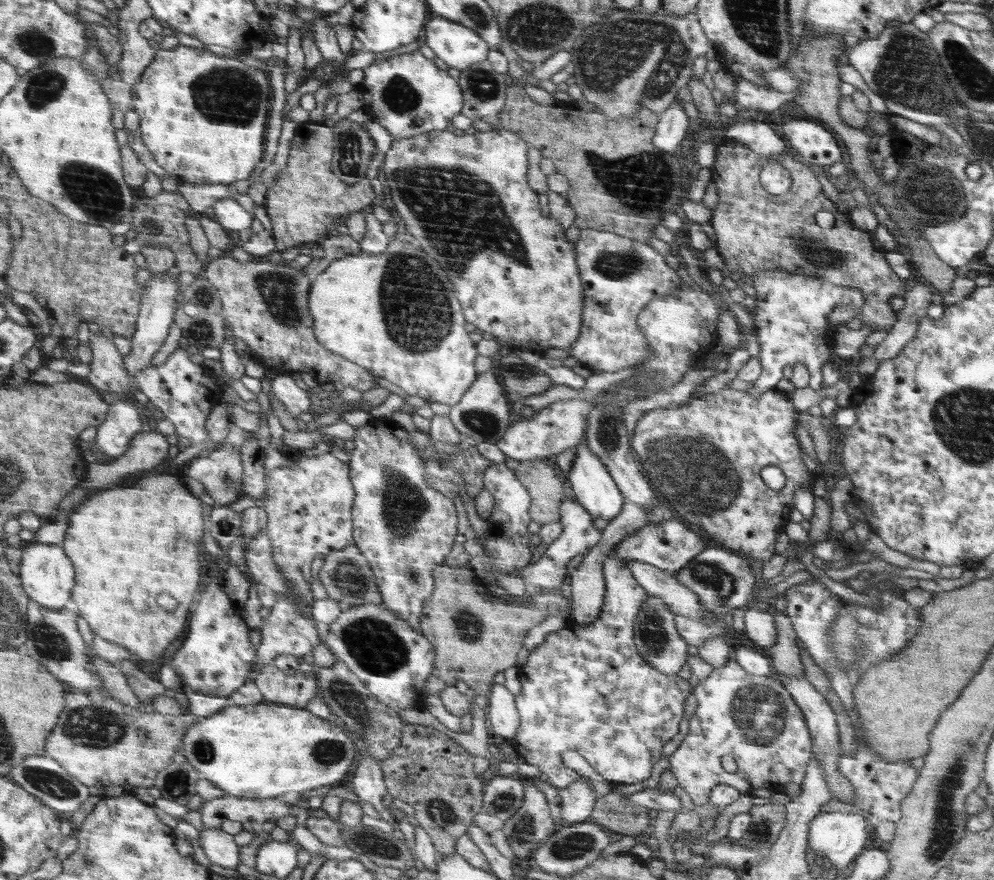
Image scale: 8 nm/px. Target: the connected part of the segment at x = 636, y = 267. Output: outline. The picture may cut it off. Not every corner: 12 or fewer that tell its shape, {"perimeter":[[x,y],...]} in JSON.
{"perimeter":[[584,228],[570,356],[618,372],[653,355],[640,311],[682,286],[648,242]]}

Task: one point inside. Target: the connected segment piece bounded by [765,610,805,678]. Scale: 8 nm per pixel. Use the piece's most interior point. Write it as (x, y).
(785, 656)

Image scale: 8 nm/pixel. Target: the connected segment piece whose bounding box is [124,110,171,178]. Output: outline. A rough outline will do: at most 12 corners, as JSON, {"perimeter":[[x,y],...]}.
{"perimeter":[[125,113],[128,144],[140,160],[160,178],[171,174],[157,161],[145,143],[141,114]]}

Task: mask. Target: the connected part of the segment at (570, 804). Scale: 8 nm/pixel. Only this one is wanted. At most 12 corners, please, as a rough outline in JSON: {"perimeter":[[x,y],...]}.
{"perimeter":[[590,781],[559,789],[558,827],[589,820],[596,801]]}

